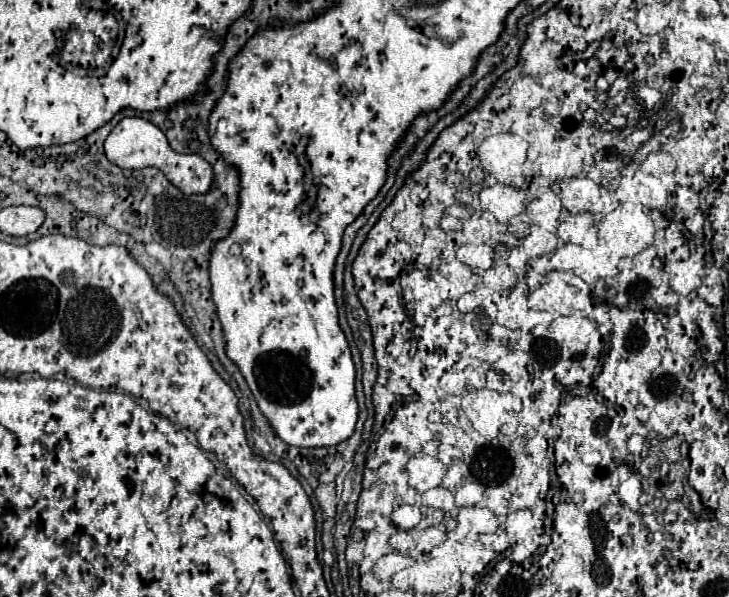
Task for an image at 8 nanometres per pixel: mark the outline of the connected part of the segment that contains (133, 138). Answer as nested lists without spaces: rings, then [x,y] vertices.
[[[138,116],[122,118],[116,124],[116,128],[106,138],[106,156],[112,164],[126,168],[126,170],[157,167],[184,194],[204,194],[210,190],[210,184],[212,184],[212,166],[204,158],[200,158],[196,154],[174,152],[164,136],[164,132],[158,126],[154,126],[150,120],[144,120]]]

